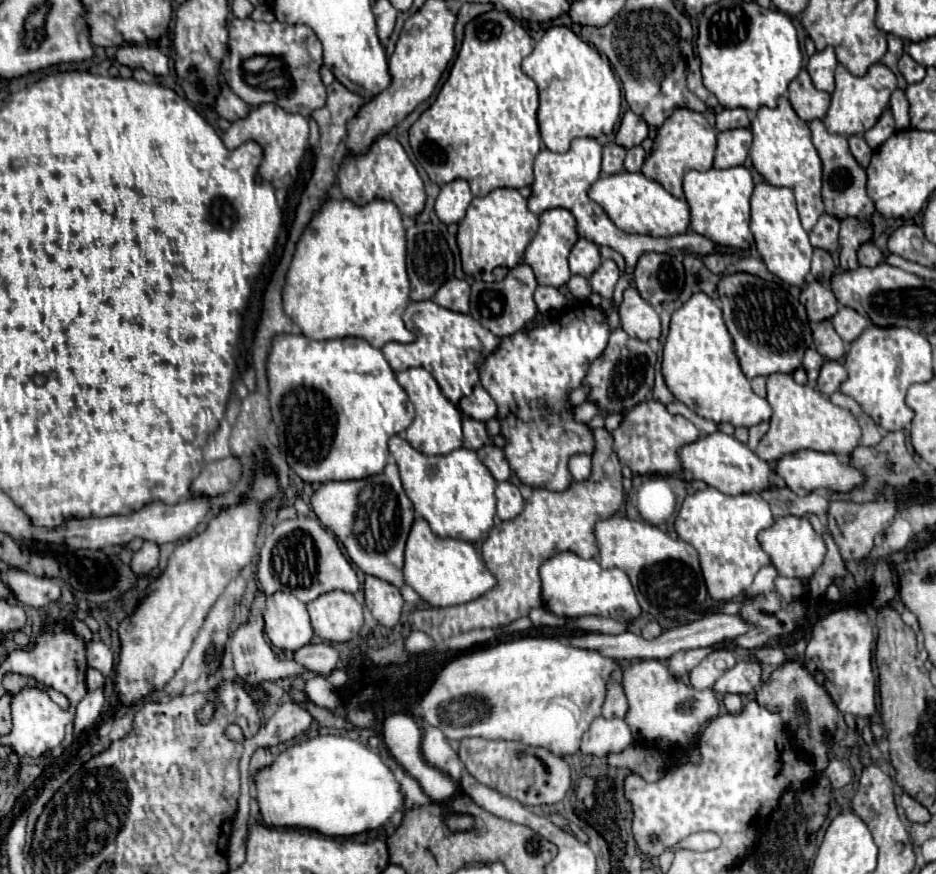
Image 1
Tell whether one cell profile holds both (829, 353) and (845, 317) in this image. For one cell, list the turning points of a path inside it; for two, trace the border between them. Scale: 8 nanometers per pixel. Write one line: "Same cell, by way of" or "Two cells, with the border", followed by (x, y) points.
Two cells, with the border (831, 319), (834, 329), (836, 330), (836, 333), (844, 340), (844, 343), (848, 345)

